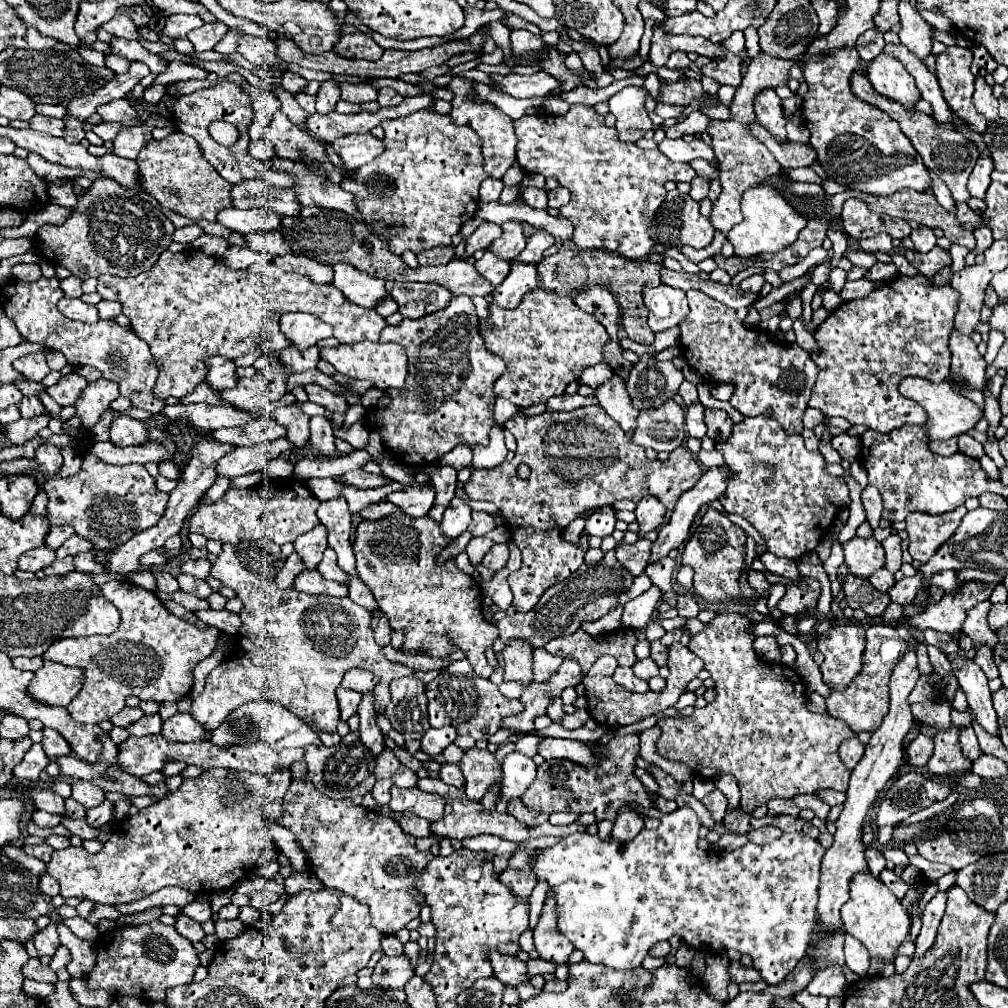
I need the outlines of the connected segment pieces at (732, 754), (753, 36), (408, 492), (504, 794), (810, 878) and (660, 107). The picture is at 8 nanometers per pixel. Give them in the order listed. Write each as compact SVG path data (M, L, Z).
M717 614L711 624L691 638L689 650L695 652L715 680L717 698L687 718L661 718L657 726L661 732L673 734L671 742L657 744L657 752L667 760L689 764L699 776L715 778L731 774L741 790L741 810L751 814L757 806L767 804L771 798L793 798L797 794L815 794L823 788L845 792L849 786L849 770L839 760L837 748L843 740L853 736L847 722L831 714L813 714L805 706L805 684L793 668L771 666L763 662L753 650L753 636L747 634L749 620L739 614Z
M748 27L744 31L744 35L745 47L747 49L748 57L750 59L754 58L761 50L759 46L759 36L757 30L755 30L753 27Z
M413 484L413 486L407 486L401 492L391 492L387 496L387 500L397 504L405 514L409 514L413 518L421 518L421 516L427 516L427 512L433 506L433 500L435 500L433 492L435 490L431 486Z
M511 752L505 756L503 764L503 784L501 784L501 796L497 800L497 810L501 814L507 814L507 804L513 798L521 798L521 794L529 788L529 784L535 778L535 762L521 754L521 752Z
M677 808L675 812L667 814L661 818L661 824L657 826L657 830L647 830L643 828L633 840L629 842L615 842L615 840L599 840L599 836L591 836L587 832L575 832L571 836L561 838L555 846L551 848L529 848L529 846L517 846L517 850L513 852L513 856L509 858L509 868L525 868L529 862L533 862L533 872L537 876L537 880L547 880L549 884L549 892L555 898L555 910L557 910L557 930L569 938L573 942L575 948L579 948L585 954L585 960L593 962L593 964L601 964L601 966L609 966L615 970L629 970L629 968L637 968L641 966L643 958L649 954L649 948L657 942L669 940L671 936L679 934L689 946L693 946L695 950L703 952L703 950L729 950L735 948L741 954L749 954L753 958L753 966L761 972L761 978L769 984L779 984L795 966L797 962L805 956L807 944L811 940L811 930L813 930L813 922L815 922L815 908L817 908L817 890L819 890L819 878L821 878L821 858L825 854L825 848L803 834L783 834L779 840L765 844L765 846L757 846L753 842L747 842L745 846L733 850L733 852L705 852L697 848L697 838L699 838L699 818L693 810L689 808Z
M657 104L655 114L659 114L663 120L667 118L677 118L683 112L683 106L671 106L671 104Z

